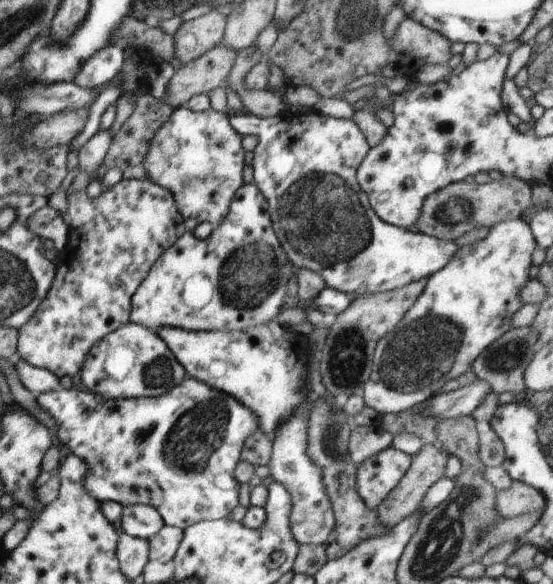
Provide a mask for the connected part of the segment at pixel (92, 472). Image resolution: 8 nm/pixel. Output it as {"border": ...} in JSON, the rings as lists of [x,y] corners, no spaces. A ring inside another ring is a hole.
{"border":[[[187,375],[182,379],[182,383],[178,383],[176,387],[172,387],[164,395],[152,398],[104,399],[101,395],[95,395],[92,391],[78,391],[74,388],[58,387],[56,390],[35,395],[35,399],[38,405],[56,421],[56,425],[59,427],[58,436],[64,450],[72,452],[86,461],[84,489],[88,491],[88,495],[92,495],[100,504],[102,501],[116,501],[116,503],[123,505],[124,508],[134,504],[151,505],[158,510],[166,526],[179,527],[180,529],[201,521],[224,519],[239,505],[238,489],[240,483],[235,477],[235,469],[238,462],[241,461],[242,446],[246,439],[252,433],[255,433],[259,425],[258,417],[228,393],[218,391],[218,389],[206,385],[203,381],[192,379]]]}

